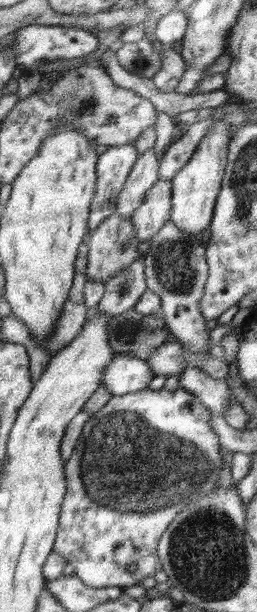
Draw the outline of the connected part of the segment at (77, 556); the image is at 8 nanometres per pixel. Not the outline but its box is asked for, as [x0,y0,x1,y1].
[52,387,225,588]

